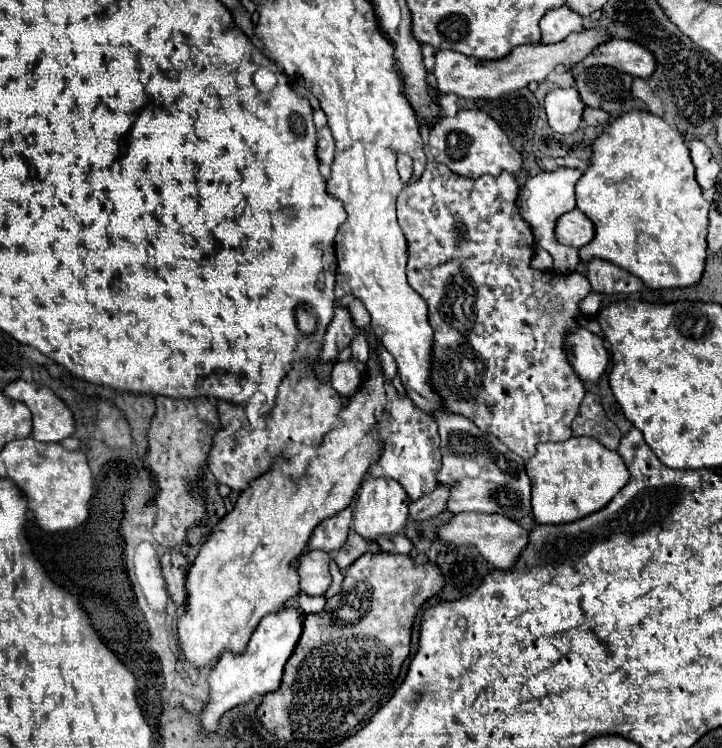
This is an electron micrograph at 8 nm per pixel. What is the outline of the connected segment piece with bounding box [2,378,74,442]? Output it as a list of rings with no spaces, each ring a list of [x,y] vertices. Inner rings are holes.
[[[22,378],[6,384],[2,392],[10,400],[24,402],[32,412],[32,438],[40,442],[60,442],[74,432],[72,412],[66,404],[46,386],[24,382]]]

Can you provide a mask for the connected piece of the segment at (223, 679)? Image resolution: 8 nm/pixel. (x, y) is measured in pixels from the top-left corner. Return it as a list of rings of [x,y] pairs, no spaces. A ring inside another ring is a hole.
[[[282,608],[276,614],[264,616],[254,630],[246,652],[242,656],[230,656],[230,652],[224,652],[216,666],[210,672],[210,702],[202,710],[200,724],[206,732],[214,732],[218,728],[218,720],[224,712],[238,704],[250,702],[254,696],[264,696],[268,692],[274,692],[280,686],[282,670],[288,658],[292,656],[304,628],[304,614],[296,608]]]

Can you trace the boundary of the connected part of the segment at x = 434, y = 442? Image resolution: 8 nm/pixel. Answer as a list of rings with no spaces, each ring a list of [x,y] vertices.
[[[386,380],[386,406],[376,412],[376,424],[370,432],[380,444],[382,452],[378,462],[370,468],[372,476],[378,478],[392,478],[406,490],[408,498],[414,502],[420,496],[432,492],[438,482],[440,470],[440,438],[438,438],[438,424],[432,416],[416,410],[404,394],[400,394],[388,380]]]

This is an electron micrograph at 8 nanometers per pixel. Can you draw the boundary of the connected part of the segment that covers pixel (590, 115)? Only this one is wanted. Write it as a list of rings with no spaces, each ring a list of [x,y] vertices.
[[[584,108],[584,122],[588,124],[588,126],[606,126],[608,122],[610,122],[610,116],[606,114],[606,112],[602,112],[602,110],[598,110],[598,108]]]

